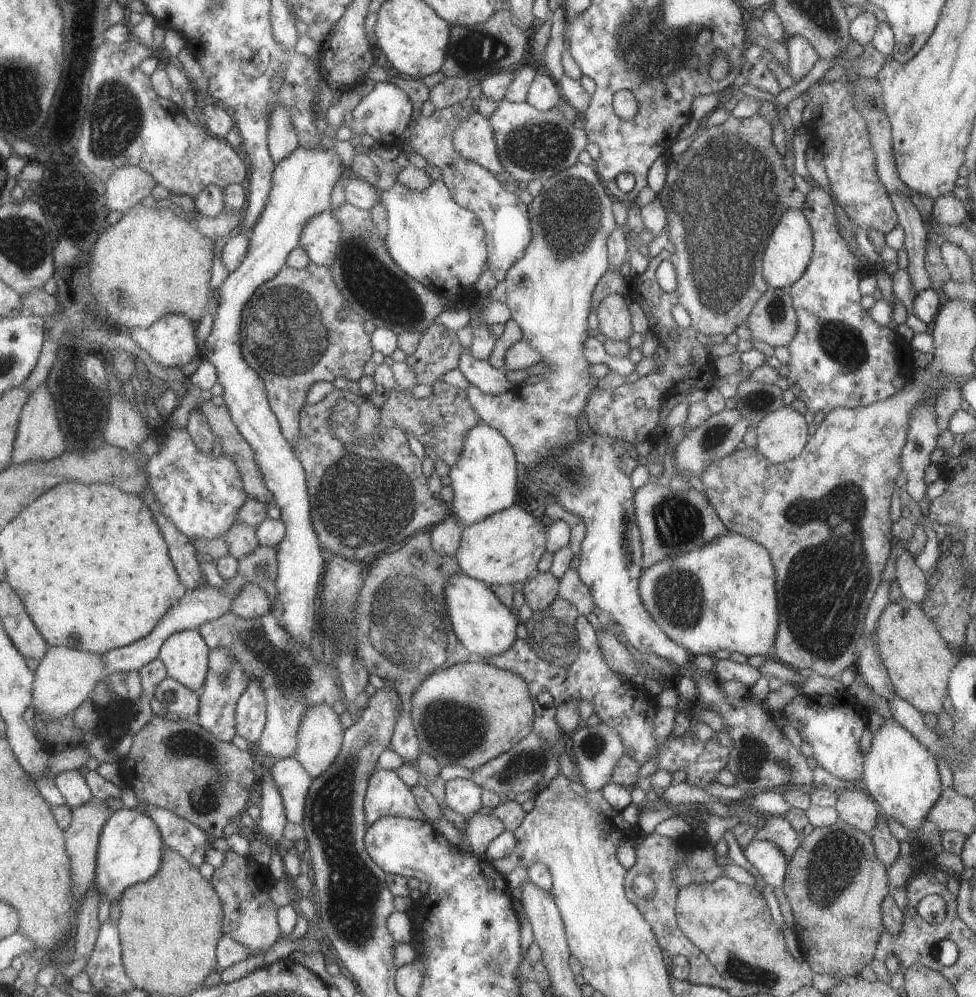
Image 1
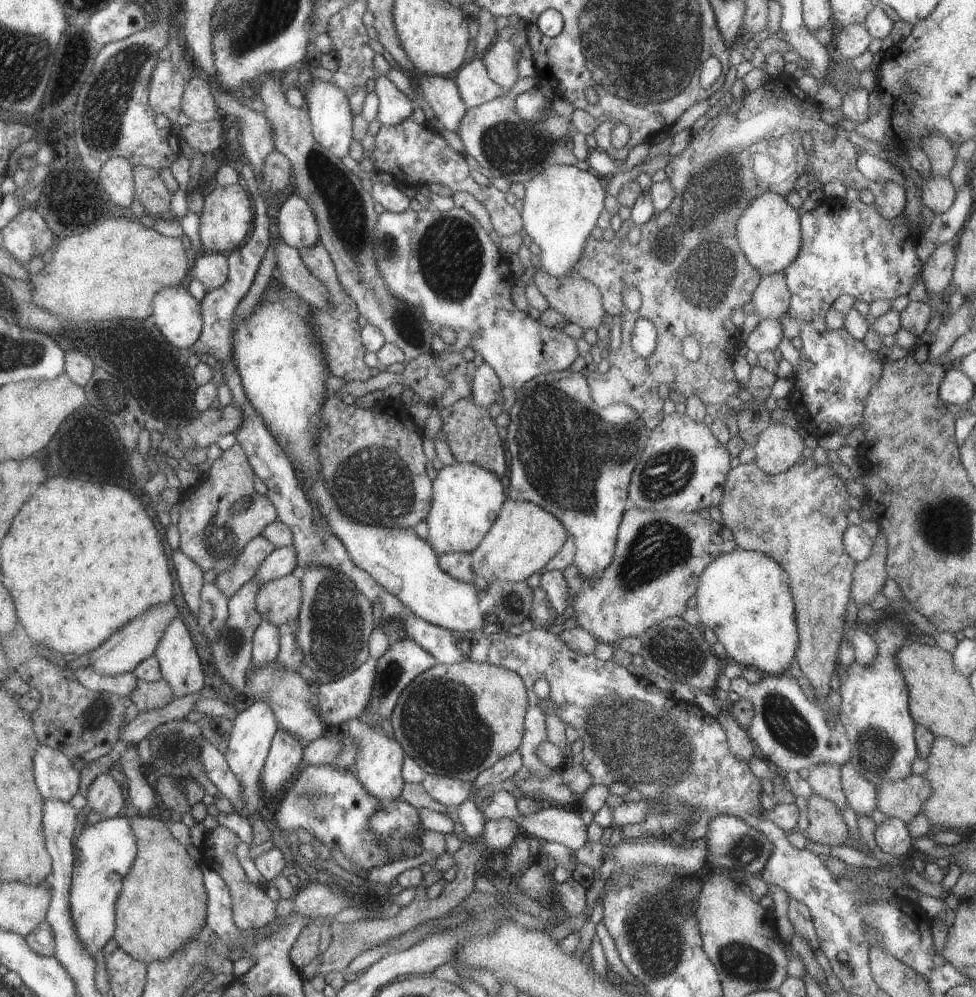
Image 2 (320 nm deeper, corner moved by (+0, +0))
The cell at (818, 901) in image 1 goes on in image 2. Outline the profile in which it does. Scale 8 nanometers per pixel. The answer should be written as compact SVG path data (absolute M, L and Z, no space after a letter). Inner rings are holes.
M814 793L807 798L806 802L808 826L804 835L807 841L819 844L848 844L849 832L843 821L841 810L829 800Z

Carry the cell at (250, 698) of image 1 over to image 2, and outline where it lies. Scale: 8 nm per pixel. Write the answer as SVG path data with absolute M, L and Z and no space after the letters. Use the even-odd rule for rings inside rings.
M261 622L252 634L250 665L259 668L267 662L275 661L279 651L279 632L271 622Z

